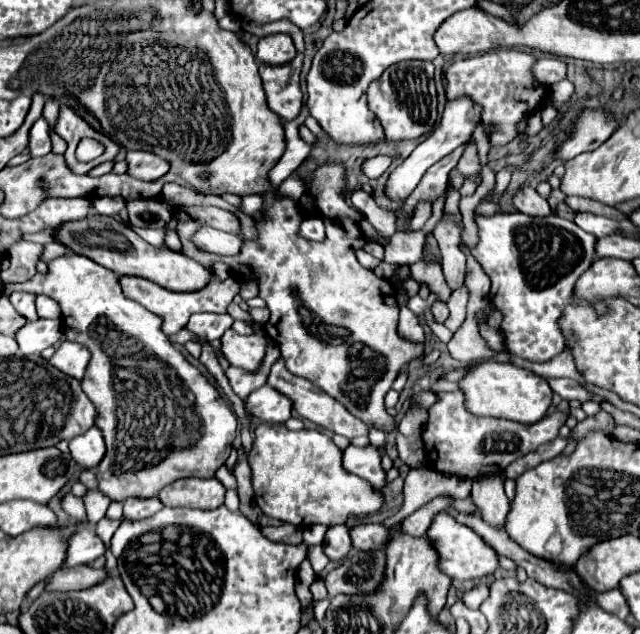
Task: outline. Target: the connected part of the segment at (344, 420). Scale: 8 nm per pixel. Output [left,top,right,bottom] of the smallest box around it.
[266,358,368,438]

